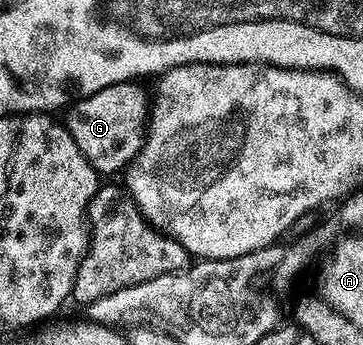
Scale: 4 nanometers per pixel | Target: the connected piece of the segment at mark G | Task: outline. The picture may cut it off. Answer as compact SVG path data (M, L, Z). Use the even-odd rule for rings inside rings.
M138 81L116 83L96 91L96 95L81 97L69 106L64 117L66 130L76 139L76 147L92 163L100 175L121 174L142 150L148 136L148 122L152 112L152 97L146 94L145 84Z

